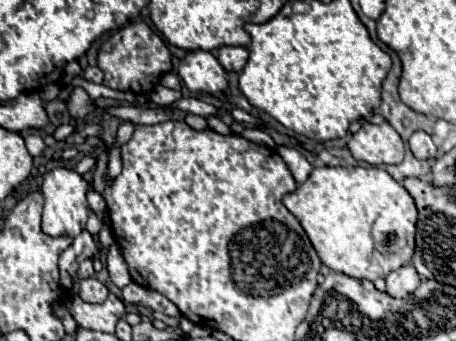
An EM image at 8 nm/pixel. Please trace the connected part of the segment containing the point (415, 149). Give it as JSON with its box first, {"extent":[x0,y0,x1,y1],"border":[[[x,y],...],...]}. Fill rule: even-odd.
{"extent":[409,132,437,158],"border":[[[413,132],[409,138],[409,148],[415,154],[415,158],[435,158],[437,156],[437,146],[433,138],[427,132]]]}

